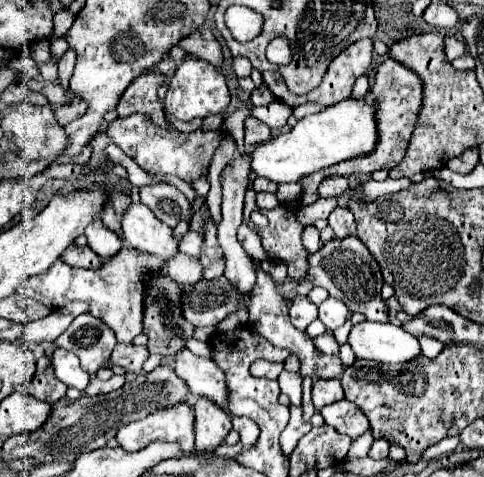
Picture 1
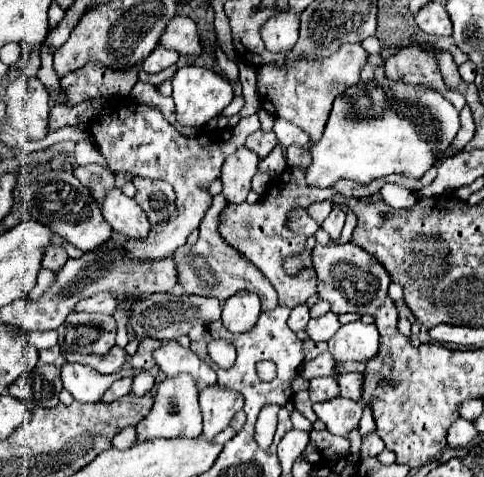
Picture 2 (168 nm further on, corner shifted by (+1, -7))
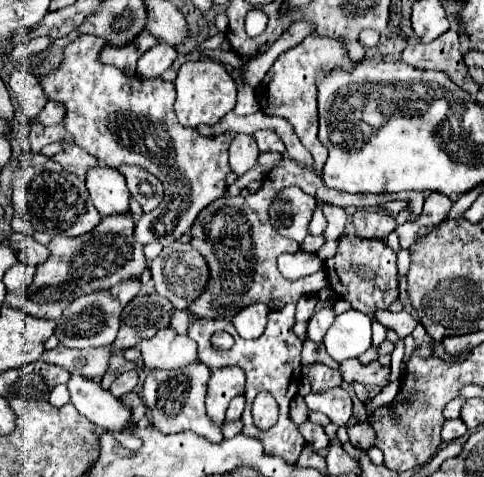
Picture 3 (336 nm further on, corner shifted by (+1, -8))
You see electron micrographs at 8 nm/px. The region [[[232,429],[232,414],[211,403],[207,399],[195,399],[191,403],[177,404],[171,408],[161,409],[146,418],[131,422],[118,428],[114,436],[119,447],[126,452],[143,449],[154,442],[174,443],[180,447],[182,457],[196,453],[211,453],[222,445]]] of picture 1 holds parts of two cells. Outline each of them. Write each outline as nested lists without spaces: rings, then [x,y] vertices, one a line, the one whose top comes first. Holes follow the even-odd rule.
[[[195,399],[194,411],[194,451],[211,453],[222,445],[232,429],[232,414],[211,403],[207,399]]]
[[[191,403],[177,404],[171,408],[161,409],[149,414],[146,418],[131,422],[118,428],[114,436],[119,447],[126,452],[134,452],[143,449],[154,442],[174,443],[180,447],[182,457],[194,453],[194,411]]]

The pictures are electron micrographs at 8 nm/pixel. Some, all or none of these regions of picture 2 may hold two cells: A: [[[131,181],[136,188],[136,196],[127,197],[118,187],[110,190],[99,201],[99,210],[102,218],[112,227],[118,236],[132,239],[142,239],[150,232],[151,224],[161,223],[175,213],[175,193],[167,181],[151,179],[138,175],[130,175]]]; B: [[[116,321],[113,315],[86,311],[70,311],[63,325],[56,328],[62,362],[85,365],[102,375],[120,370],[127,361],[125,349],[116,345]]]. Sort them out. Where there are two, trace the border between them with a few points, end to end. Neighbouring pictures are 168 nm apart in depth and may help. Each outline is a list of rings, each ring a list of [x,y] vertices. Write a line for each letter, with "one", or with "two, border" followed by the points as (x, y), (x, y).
A: two, border (133, 197), (143, 210), (151, 223)
B: two, border (115, 344), (104, 354), (82, 354), (68, 350), (61, 351)

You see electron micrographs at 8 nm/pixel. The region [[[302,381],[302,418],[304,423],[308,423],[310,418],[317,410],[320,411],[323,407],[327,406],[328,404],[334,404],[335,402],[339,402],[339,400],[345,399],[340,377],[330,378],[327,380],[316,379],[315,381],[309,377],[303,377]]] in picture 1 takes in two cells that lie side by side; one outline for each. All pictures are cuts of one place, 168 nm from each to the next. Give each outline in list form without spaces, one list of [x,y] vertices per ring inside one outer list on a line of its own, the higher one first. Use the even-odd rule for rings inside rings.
[[[303,377],[303,383],[302,383],[302,418],[304,423],[308,423],[310,418],[313,416],[313,414],[316,412],[316,409],[314,407],[313,401],[312,401],[312,385],[313,381],[309,377]]]
[[[330,378],[327,380],[316,379],[312,385],[312,401],[316,411],[320,411],[328,404],[334,404],[339,400],[344,400],[344,390],[338,378]]]

